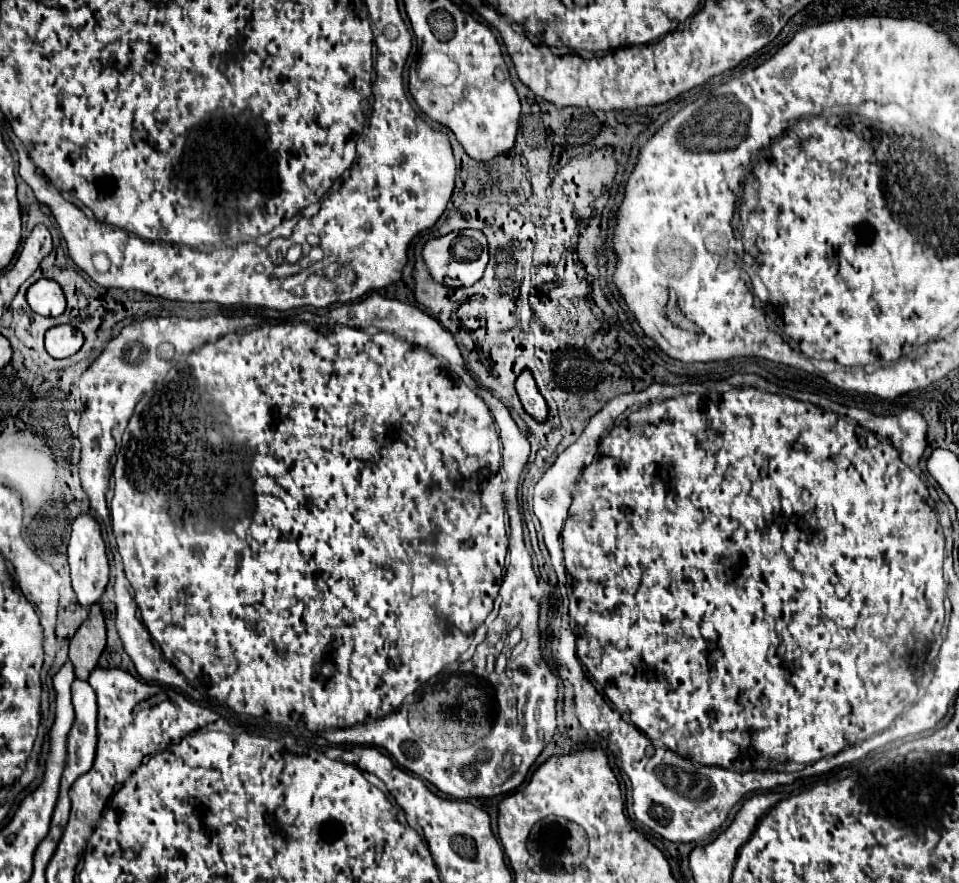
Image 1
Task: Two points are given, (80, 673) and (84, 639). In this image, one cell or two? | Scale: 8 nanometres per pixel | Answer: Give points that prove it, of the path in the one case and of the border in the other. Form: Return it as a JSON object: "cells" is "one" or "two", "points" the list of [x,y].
{"cells":"one","points":[[83,656]]}

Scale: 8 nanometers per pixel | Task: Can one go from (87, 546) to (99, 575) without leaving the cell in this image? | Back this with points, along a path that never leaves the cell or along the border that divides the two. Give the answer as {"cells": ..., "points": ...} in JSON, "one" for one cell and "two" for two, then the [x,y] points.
{"cells":"one","points":[[91,562]]}

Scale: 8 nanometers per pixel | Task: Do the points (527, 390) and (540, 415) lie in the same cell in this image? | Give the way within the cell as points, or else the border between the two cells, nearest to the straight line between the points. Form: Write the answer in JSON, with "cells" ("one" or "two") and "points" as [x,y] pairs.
{"cells":"one","points":[[539,401]]}

